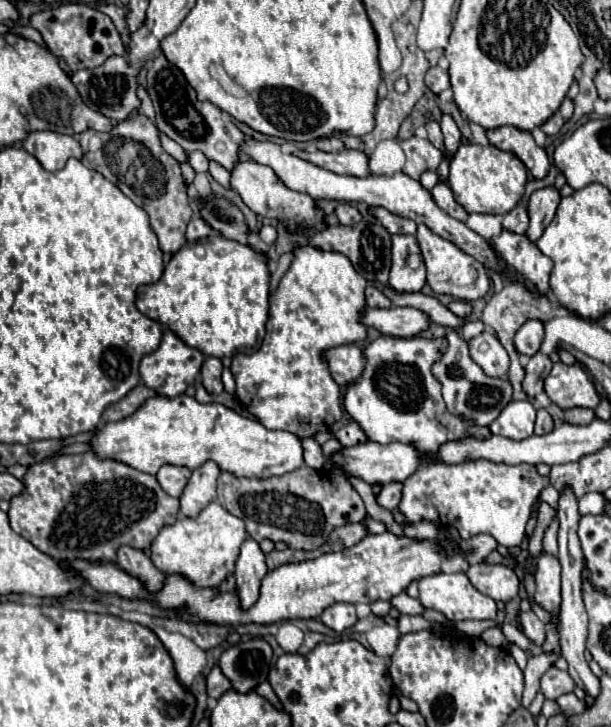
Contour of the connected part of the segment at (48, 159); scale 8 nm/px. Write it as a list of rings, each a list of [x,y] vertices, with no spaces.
[[[34,131],[22,141],[24,149],[32,153],[46,171],[58,171],[66,165],[70,157],[80,159],[80,143],[72,135],[62,135],[56,131]]]

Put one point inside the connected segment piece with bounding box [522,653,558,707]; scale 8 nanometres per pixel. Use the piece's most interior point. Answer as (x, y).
(537, 665)

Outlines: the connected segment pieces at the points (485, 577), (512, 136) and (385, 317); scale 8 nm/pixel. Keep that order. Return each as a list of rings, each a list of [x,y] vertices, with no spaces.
[[[478,563],[478,565],[472,565],[466,571],[466,575],[480,593],[492,597],[494,601],[508,603],[510,599],[514,599],[518,595],[520,581],[518,581],[514,569],[510,569],[510,567]]]
[[[498,127],[498,129],[486,131],[486,137],[494,147],[502,151],[512,151],[514,155],[518,155],[534,179],[542,179],[548,173],[550,169],[548,155],[542,147],[534,143],[532,133],[526,133],[514,127]]]
[[[366,305],[360,321],[366,327],[376,329],[384,335],[392,335],[392,337],[414,337],[430,325],[430,319],[426,313],[418,309],[410,309],[410,307],[370,309]]]

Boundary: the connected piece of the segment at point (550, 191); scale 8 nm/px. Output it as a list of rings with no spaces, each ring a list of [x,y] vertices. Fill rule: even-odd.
[[[544,187],[544,189],[538,189],[532,193],[532,197],[528,201],[530,227],[526,231],[530,241],[538,241],[544,227],[552,221],[556,207],[560,205],[560,199],[562,197],[560,197],[560,191],[556,187]]]

